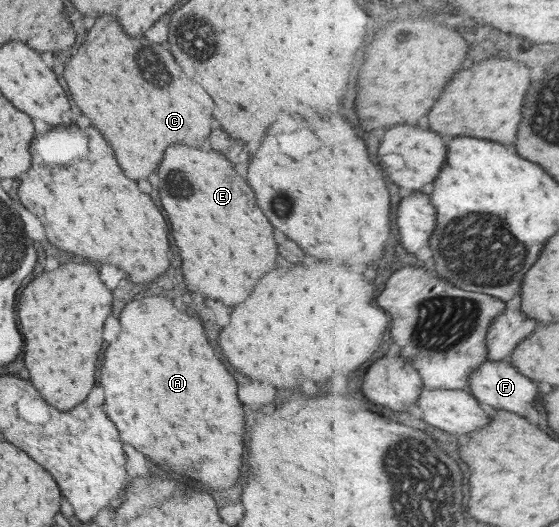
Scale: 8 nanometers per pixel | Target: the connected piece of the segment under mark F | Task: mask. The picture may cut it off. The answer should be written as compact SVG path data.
M490 359L479 369L475 369L471 376L471 391L481 403L487 403L496 409L515 411L519 415L529 415L529 411L535 407L535 401L539 397L539 385L533 383L531 377L527 377L511 359L498 361Z

